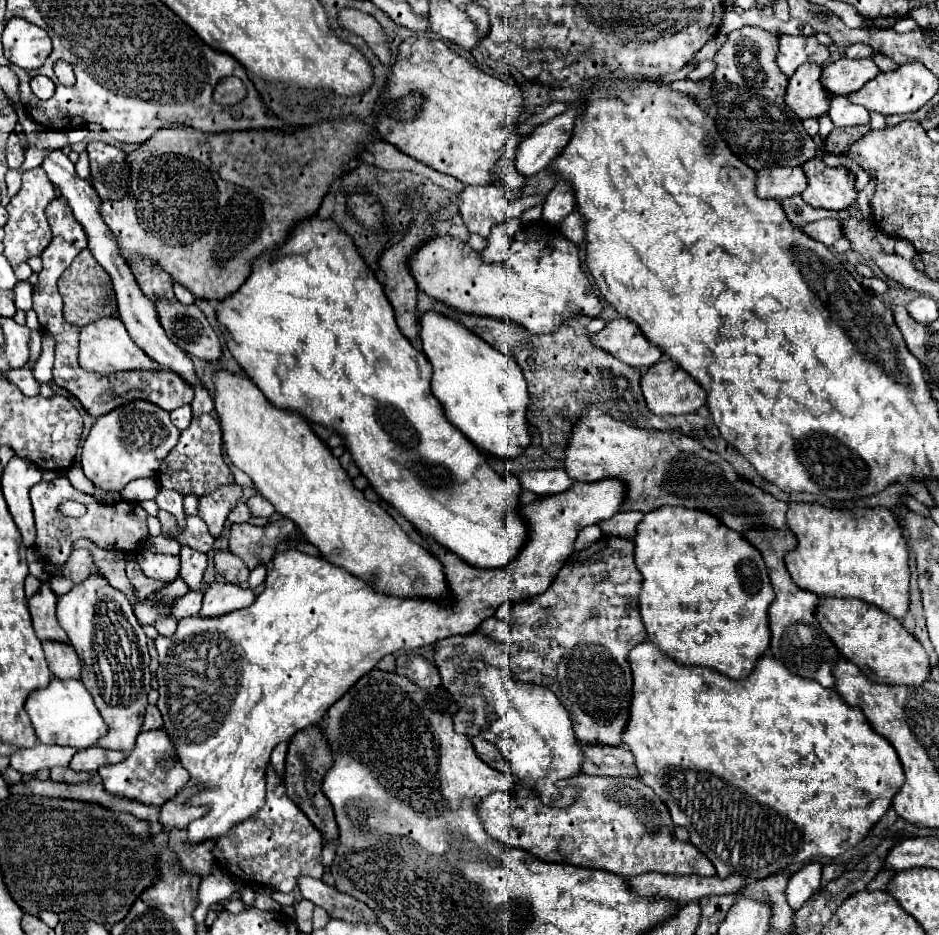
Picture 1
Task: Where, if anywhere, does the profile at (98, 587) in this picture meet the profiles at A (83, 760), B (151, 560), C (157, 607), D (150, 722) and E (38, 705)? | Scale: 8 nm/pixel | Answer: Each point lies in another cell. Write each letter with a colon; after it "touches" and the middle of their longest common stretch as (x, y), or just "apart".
A: touches (111, 749)
B: apart
C: touches (135, 615)
D: touches (143, 717)
E: touches (97, 710)

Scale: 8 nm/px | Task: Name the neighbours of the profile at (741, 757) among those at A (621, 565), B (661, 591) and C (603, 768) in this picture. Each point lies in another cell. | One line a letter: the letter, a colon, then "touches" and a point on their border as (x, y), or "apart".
A: touches (631, 689)
B: touches (704, 666)
C: touches (633, 759)

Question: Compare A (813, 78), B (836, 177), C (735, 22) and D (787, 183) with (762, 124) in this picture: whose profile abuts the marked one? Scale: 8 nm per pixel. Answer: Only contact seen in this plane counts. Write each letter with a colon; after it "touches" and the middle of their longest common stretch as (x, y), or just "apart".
A: touches (787, 103)
B: touches (809, 159)
C: touches (736, 29)
D: touches (779, 165)

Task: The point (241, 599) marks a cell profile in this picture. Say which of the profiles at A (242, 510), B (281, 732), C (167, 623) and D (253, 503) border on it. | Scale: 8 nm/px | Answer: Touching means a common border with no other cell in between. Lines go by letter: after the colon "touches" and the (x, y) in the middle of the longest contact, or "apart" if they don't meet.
A: apart
B: touches (227, 612)
C: apart
D: apart

